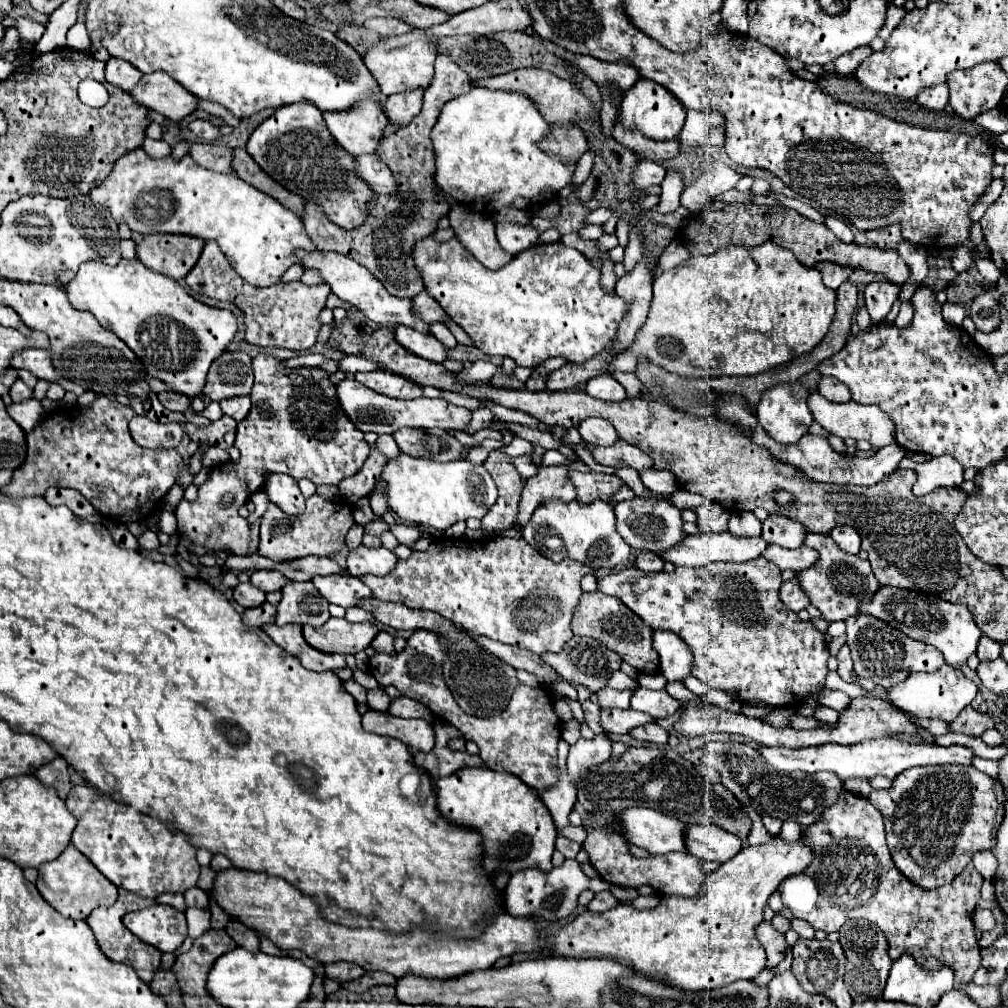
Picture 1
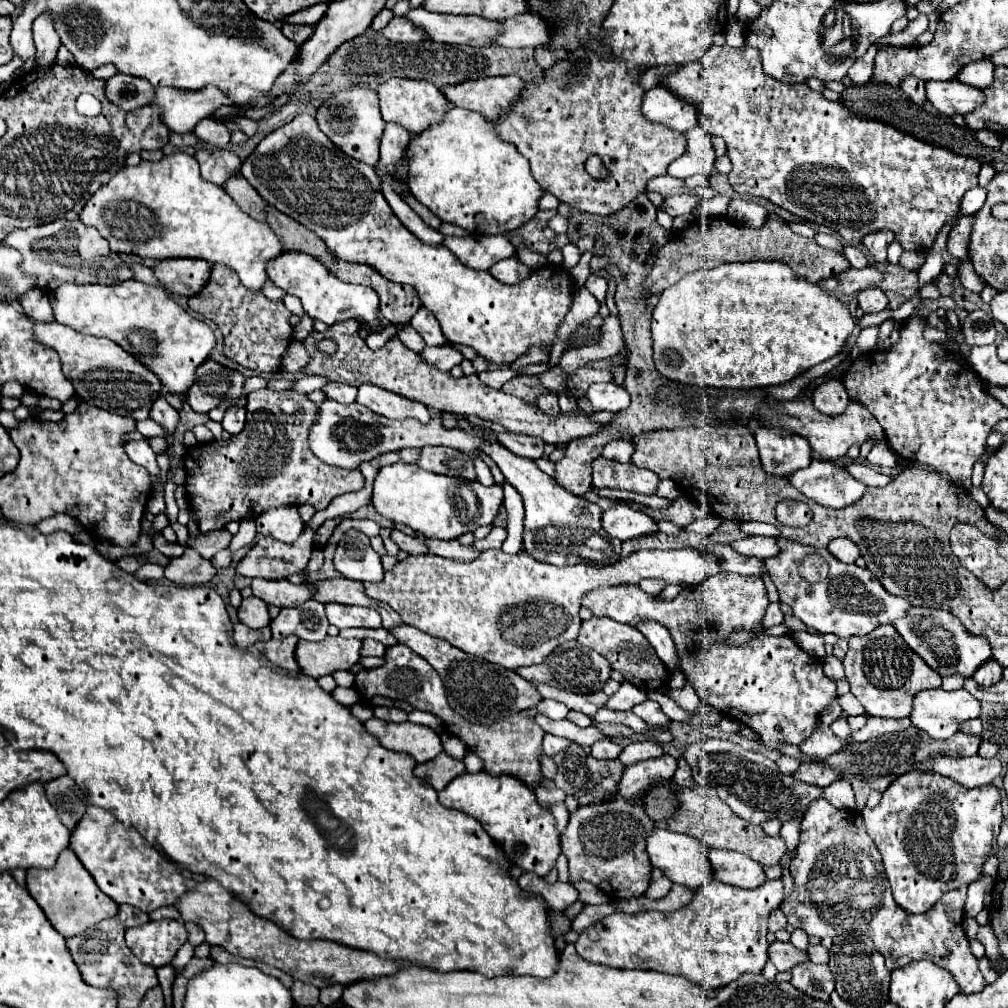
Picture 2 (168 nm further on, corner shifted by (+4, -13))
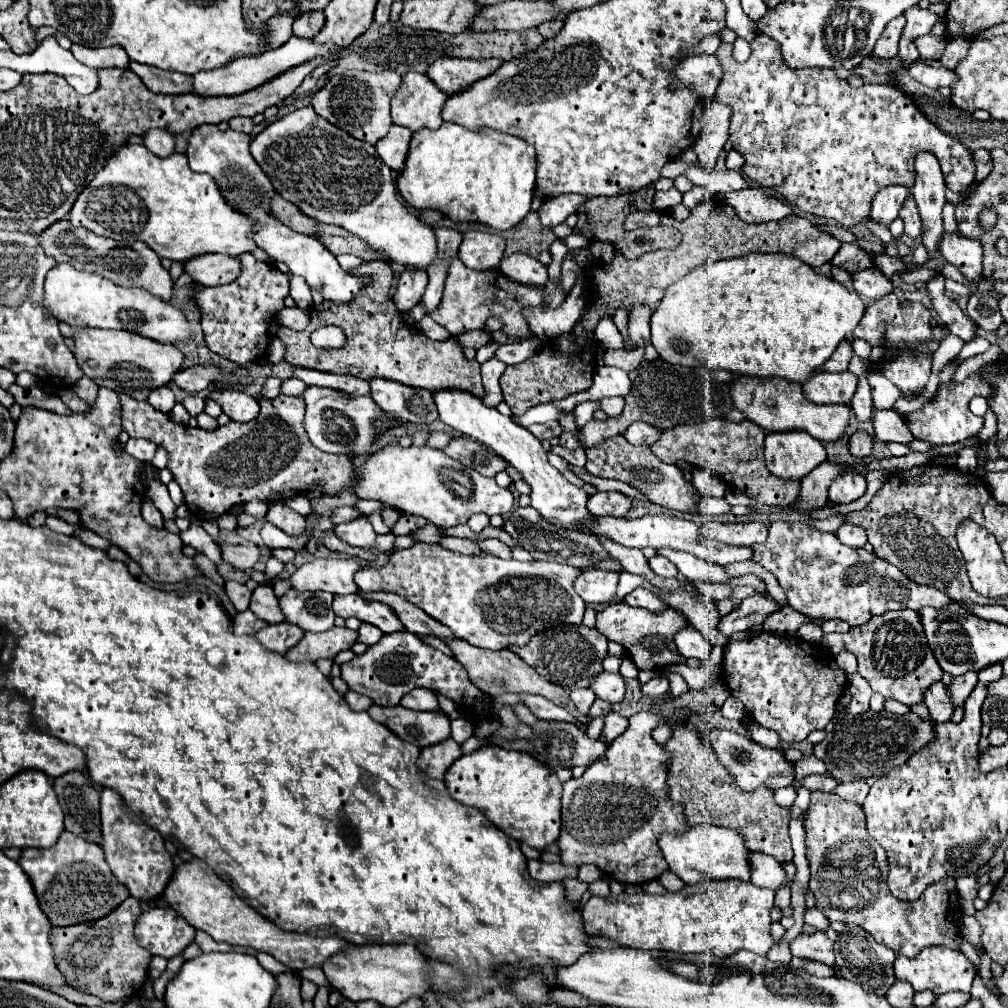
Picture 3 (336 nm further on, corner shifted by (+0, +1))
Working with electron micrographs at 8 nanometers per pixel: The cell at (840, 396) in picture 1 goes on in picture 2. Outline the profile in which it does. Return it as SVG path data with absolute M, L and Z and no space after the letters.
M827 380L817 386L813 394L813 406L827 414L827 416L837 416L843 414L845 408L849 406L849 396L845 394L845 388L841 386L839 380Z

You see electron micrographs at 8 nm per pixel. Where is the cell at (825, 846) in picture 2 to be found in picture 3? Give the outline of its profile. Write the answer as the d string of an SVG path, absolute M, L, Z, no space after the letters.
M811 792L811 804L809 804L805 828L807 828L807 860L811 864L809 890L815 894L817 908L829 920L839 920L845 924L857 924L865 928L867 932L873 934L873 938L879 944L893 948L897 956L913 958L919 954L919 950L927 946L937 946L937 944L959 948L957 934L959 934L959 922L961 922L961 908L959 908L959 894L957 894L953 876L945 876L941 882L931 884L923 892L923 896L915 902L897 900L887 888L889 868L887 868L885 850L881 850L881 846L873 838L867 836L863 808L855 802L841 800L833 792Z

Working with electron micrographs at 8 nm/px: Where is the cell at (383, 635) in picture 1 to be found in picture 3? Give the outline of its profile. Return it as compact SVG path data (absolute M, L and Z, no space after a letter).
M361 624L361 628L357 630L359 632L359 642L363 642L363 644L367 644L367 646L371 646L371 644L375 644L381 636L383 636L383 632L377 628L377 626L373 626L373 624Z

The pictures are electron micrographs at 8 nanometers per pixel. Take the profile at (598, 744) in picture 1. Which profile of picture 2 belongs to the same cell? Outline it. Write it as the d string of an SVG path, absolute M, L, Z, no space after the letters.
M605 738L605 742L595 742L591 746L591 756L597 758L597 760L615 760L621 750L623 748L619 744L615 744L613 740Z

